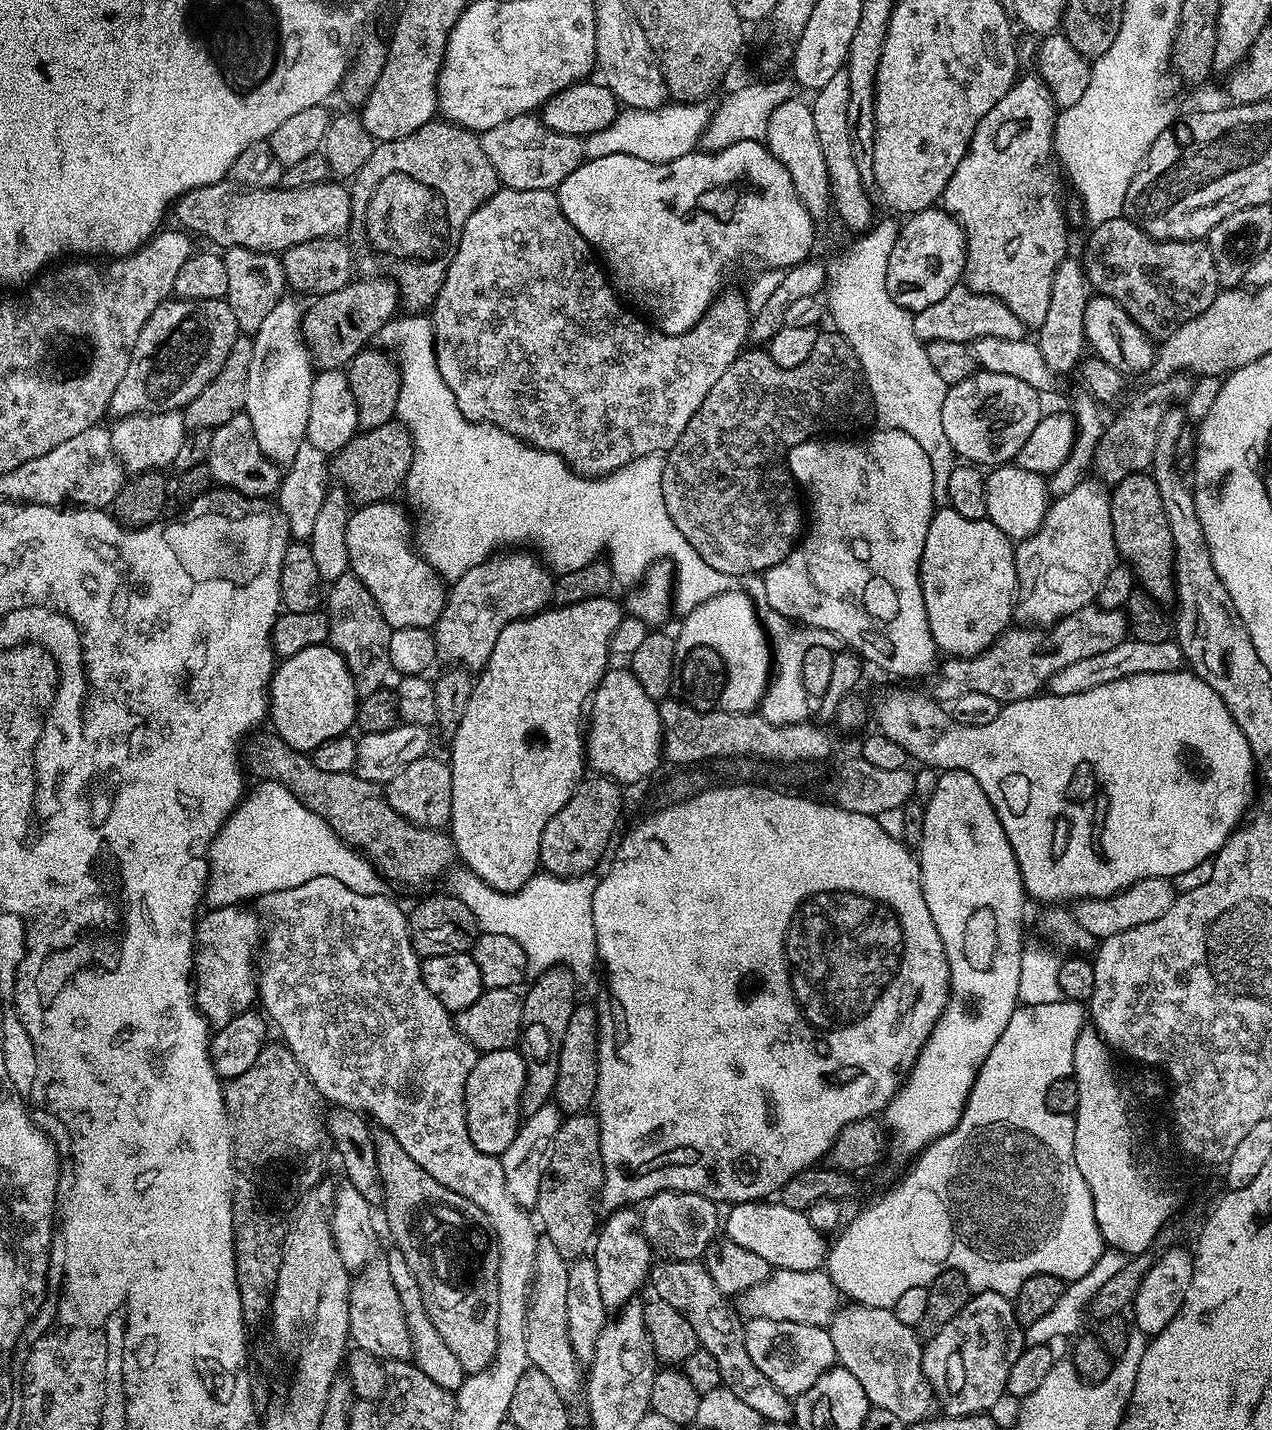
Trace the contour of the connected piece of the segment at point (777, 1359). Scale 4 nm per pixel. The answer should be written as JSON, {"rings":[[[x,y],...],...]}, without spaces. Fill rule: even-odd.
{"rings":[[[750,1320],[747,1321],[746,1331],[746,1350],[754,1366],[758,1366],[758,1370],[762,1370],[762,1374],[766,1374],[766,1378],[770,1378],[774,1386],[778,1386],[783,1396],[801,1396],[836,1364],[834,1342],[830,1342],[830,1334],[826,1330],[802,1326],[798,1322]]]}

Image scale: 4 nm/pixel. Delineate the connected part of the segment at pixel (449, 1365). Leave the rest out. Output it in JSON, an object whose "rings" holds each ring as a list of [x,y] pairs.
{"rings":[[[395,1246],[389,1247],[386,1259],[390,1266],[390,1278],[394,1281],[394,1290],[398,1290],[398,1299],[402,1301],[402,1314],[406,1314],[406,1326],[410,1330],[414,1362],[420,1367],[422,1374],[426,1374],[426,1378],[438,1382],[438,1386],[442,1386],[446,1391],[456,1393],[466,1375],[462,1370],[462,1362],[458,1362],[458,1357],[446,1346],[446,1342],[442,1342],[434,1322],[430,1322],[430,1314],[426,1312],[426,1302],[422,1302],[422,1286],[418,1286],[418,1278],[414,1278],[414,1273],[411,1272],[402,1250],[398,1250]]]}

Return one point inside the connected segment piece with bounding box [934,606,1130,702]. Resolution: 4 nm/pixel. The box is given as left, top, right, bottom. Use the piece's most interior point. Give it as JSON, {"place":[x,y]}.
{"place":[1018,664]}

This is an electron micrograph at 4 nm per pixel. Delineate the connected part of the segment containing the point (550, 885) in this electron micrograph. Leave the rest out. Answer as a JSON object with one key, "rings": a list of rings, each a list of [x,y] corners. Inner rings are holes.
{"rings":[[[463,866],[453,867],[447,873],[447,880],[447,891],[466,902],[470,914],[474,914],[483,931],[506,934],[506,938],[514,938],[514,942],[522,946],[528,967],[533,973],[563,966],[571,972],[577,985],[584,986],[598,972],[594,930],[595,875],[571,876],[563,880],[560,876],[540,870],[517,892],[494,890]]]}

